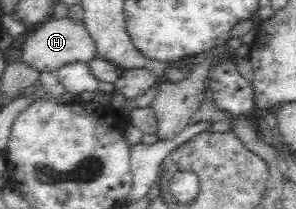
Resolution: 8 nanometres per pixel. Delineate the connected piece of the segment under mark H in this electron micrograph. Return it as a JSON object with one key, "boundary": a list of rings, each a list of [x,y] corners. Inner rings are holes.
{"boundary":[[[69,18],[61,20],[49,19],[45,21],[41,28],[28,34],[21,45],[21,54],[17,61],[25,63],[29,67],[37,69],[39,72],[56,72],[67,62],[88,62],[96,57],[95,41],[82,22],[74,22]]]}

